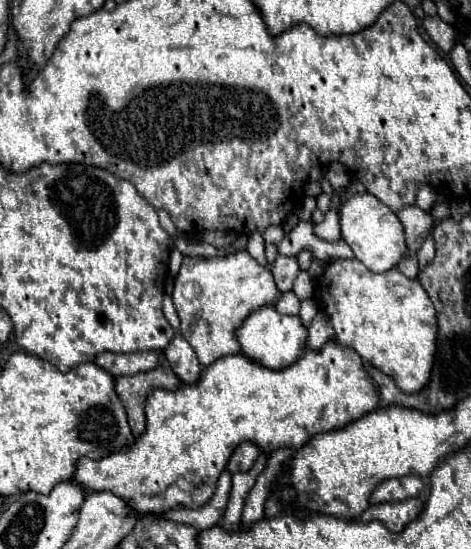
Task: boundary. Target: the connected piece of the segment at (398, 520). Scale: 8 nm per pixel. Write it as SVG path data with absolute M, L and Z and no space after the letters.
M412 497L412 499L404 499L404 501L396 501L396 503L378 503L372 505L370 509L366 509L356 521L368 523L368 521L382 521L390 531L400 533L410 521L414 521L420 511L424 509L422 501Z

